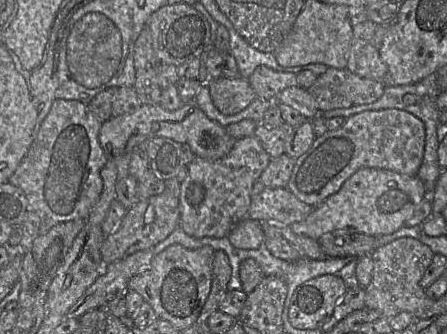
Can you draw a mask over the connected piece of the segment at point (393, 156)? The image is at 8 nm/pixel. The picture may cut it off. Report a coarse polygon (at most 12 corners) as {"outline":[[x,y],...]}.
{"outline":[[364,111],[296,159],[287,188],[316,207],[360,168],[417,176],[423,122]]}

